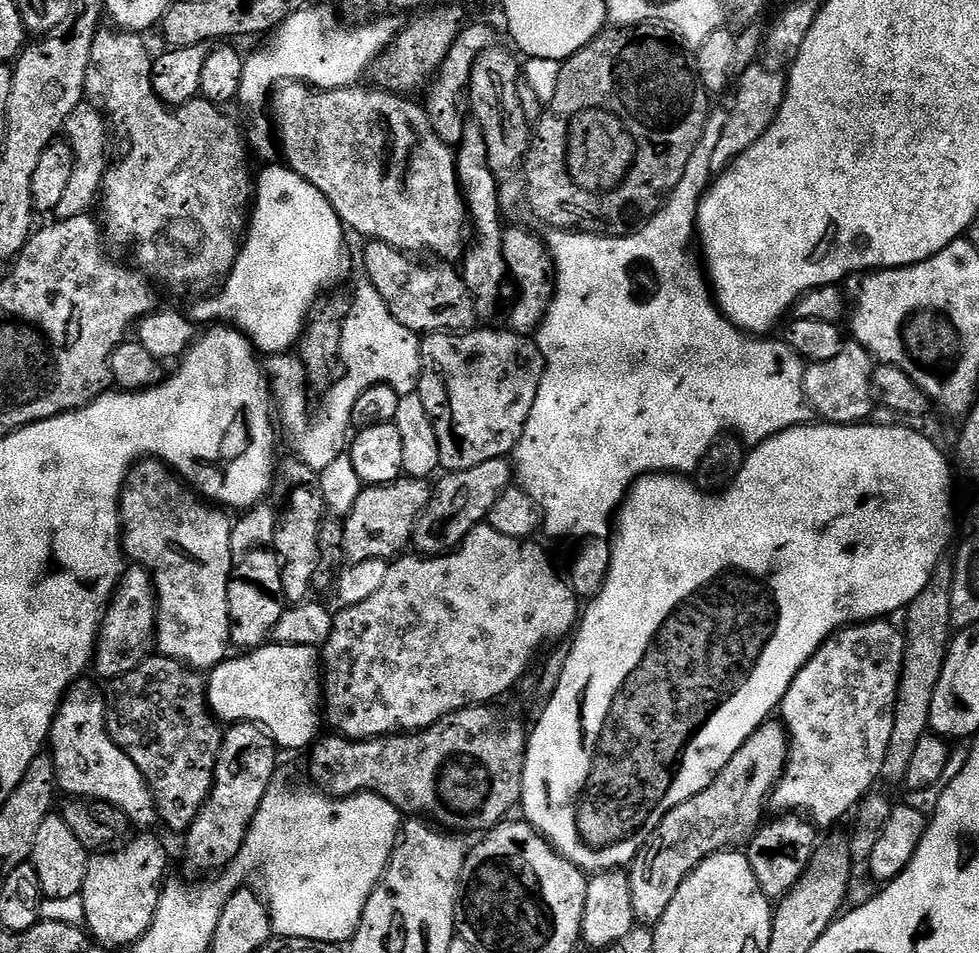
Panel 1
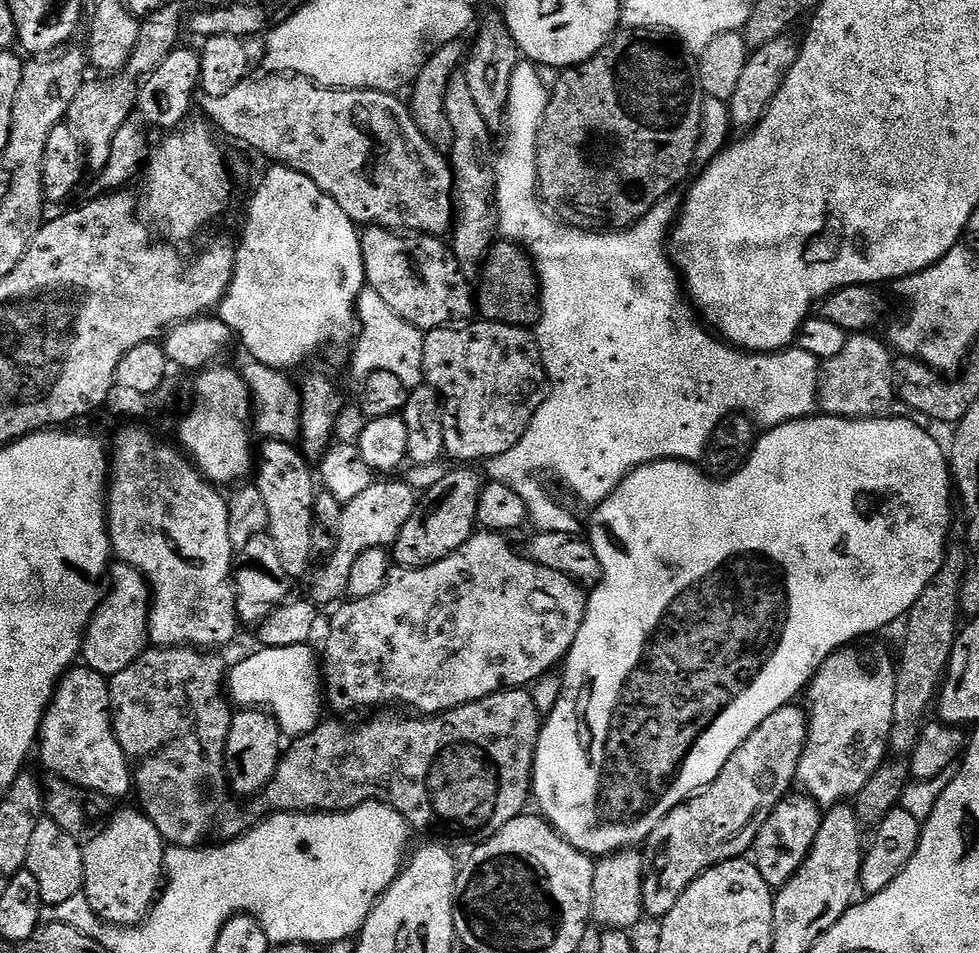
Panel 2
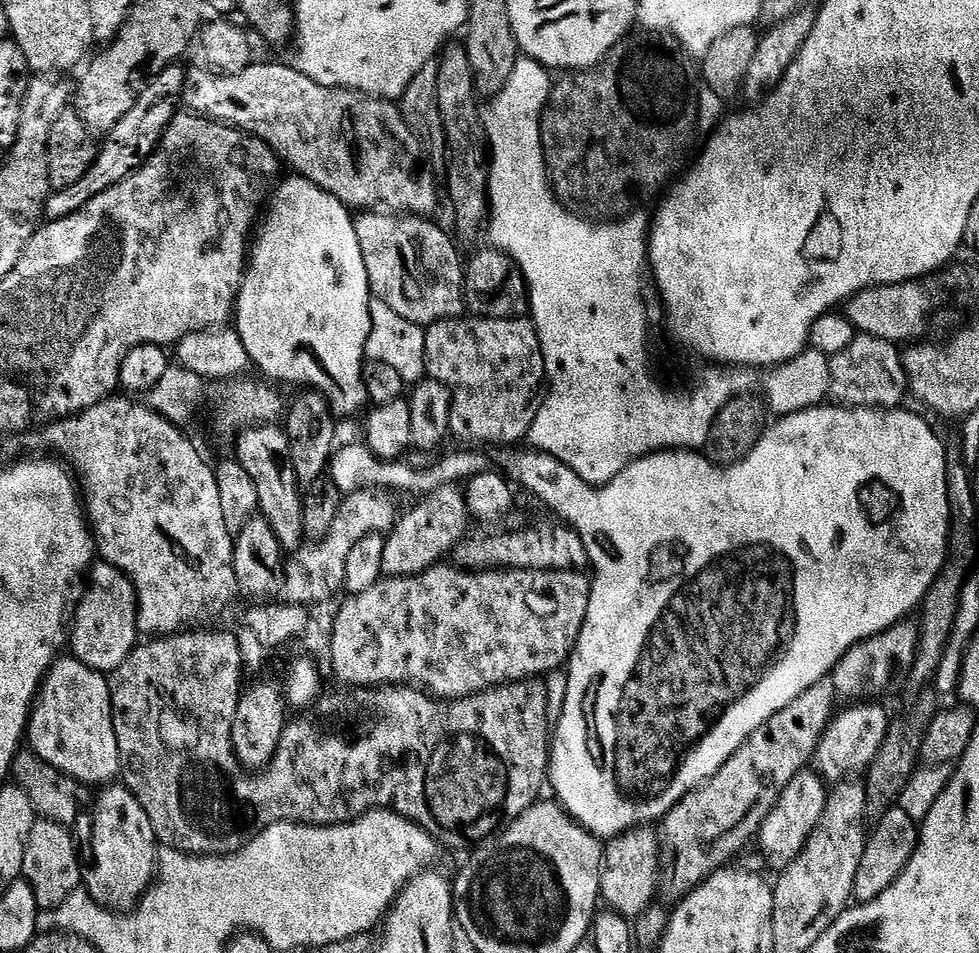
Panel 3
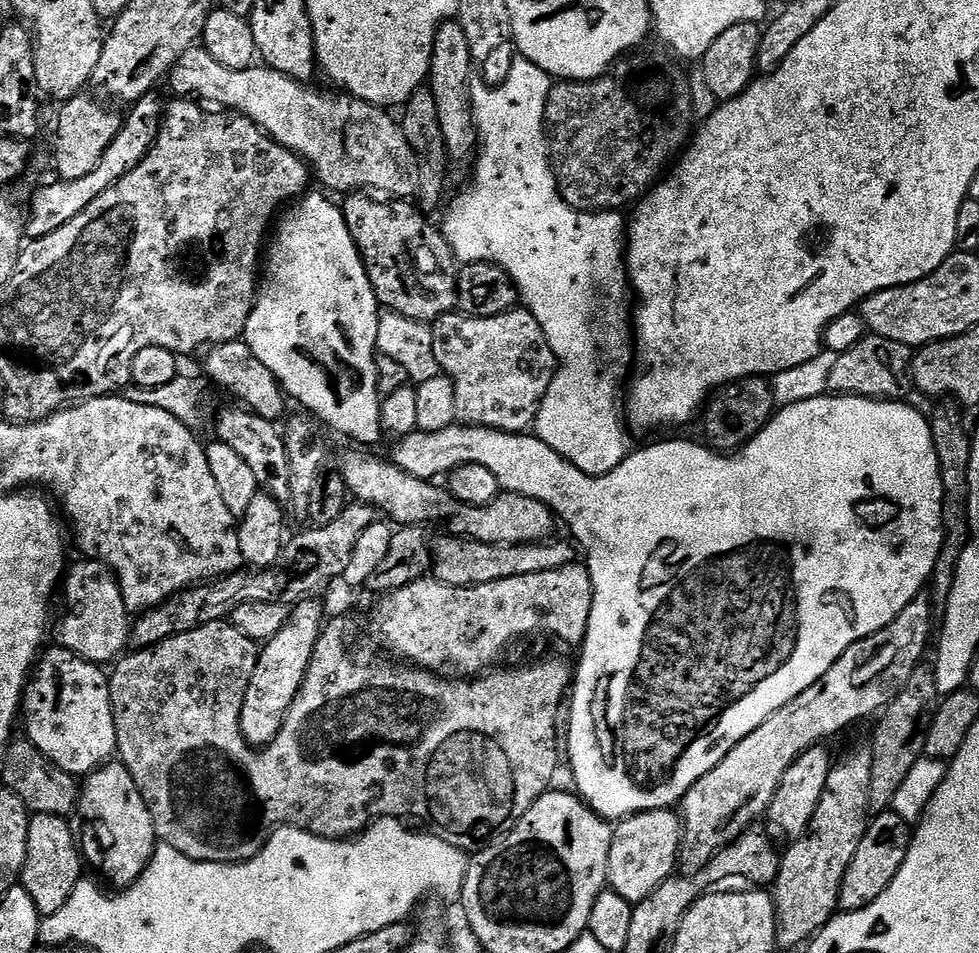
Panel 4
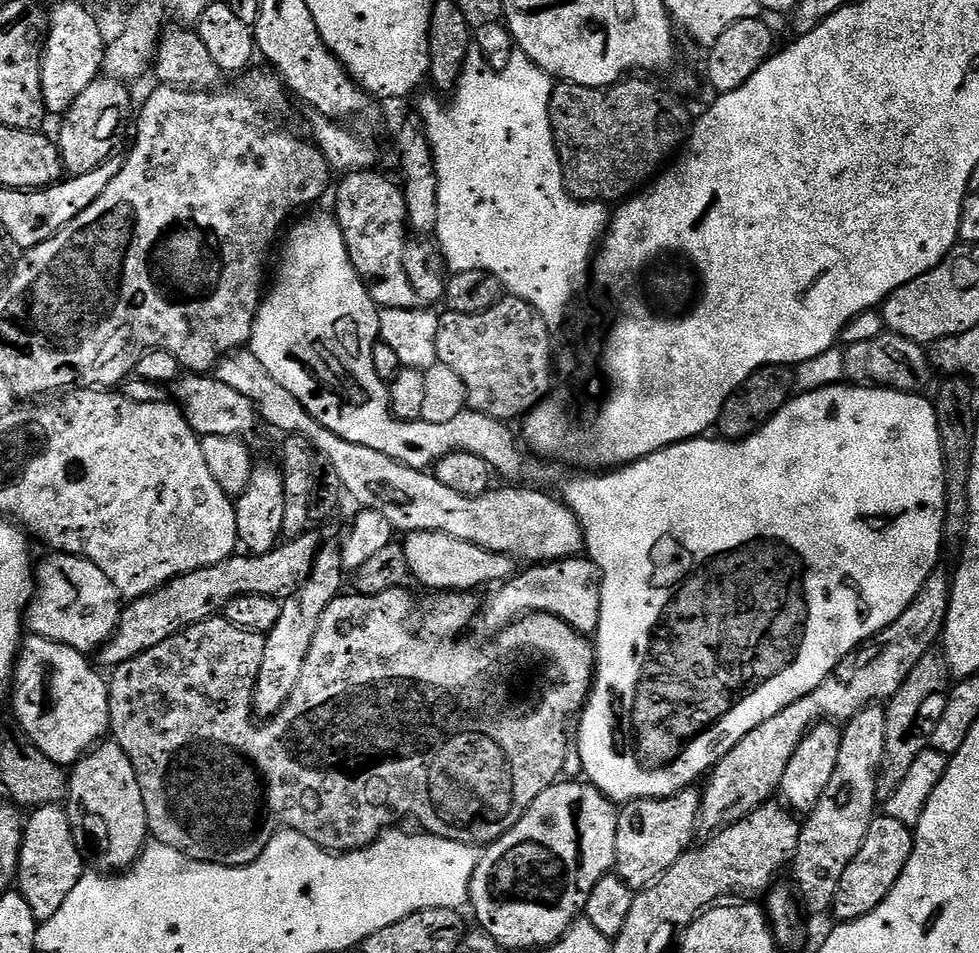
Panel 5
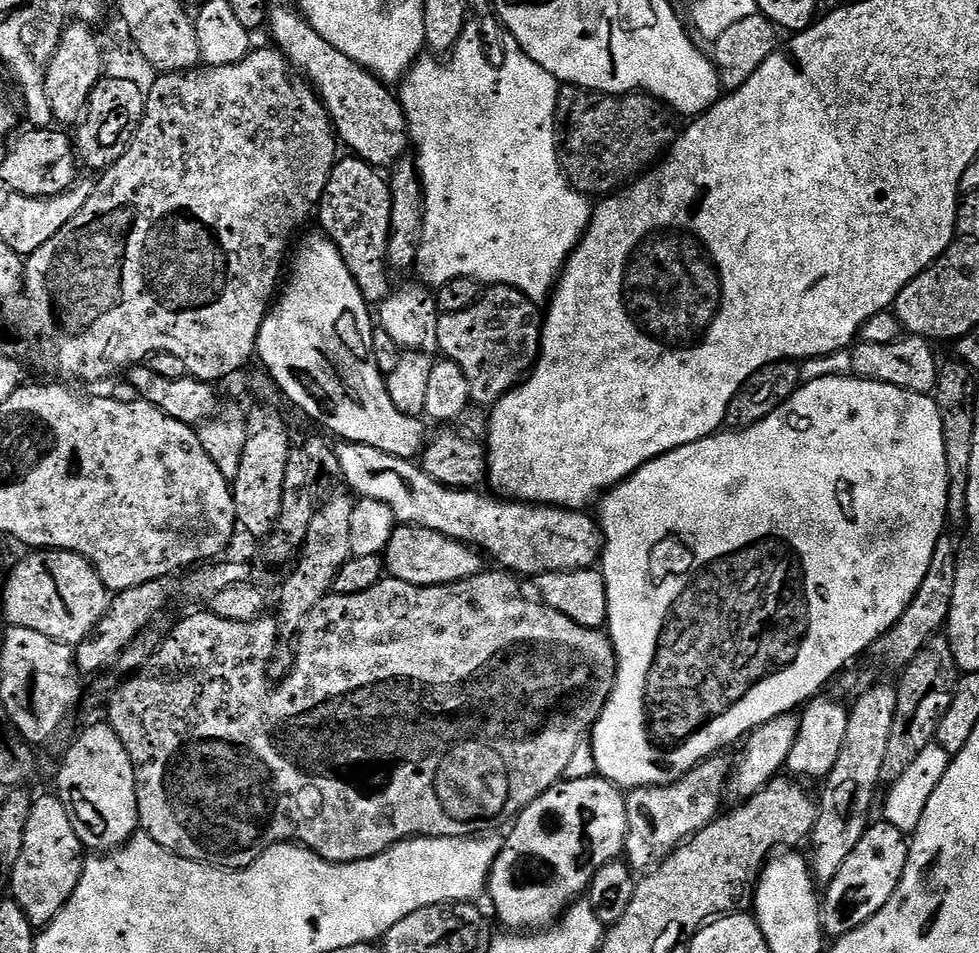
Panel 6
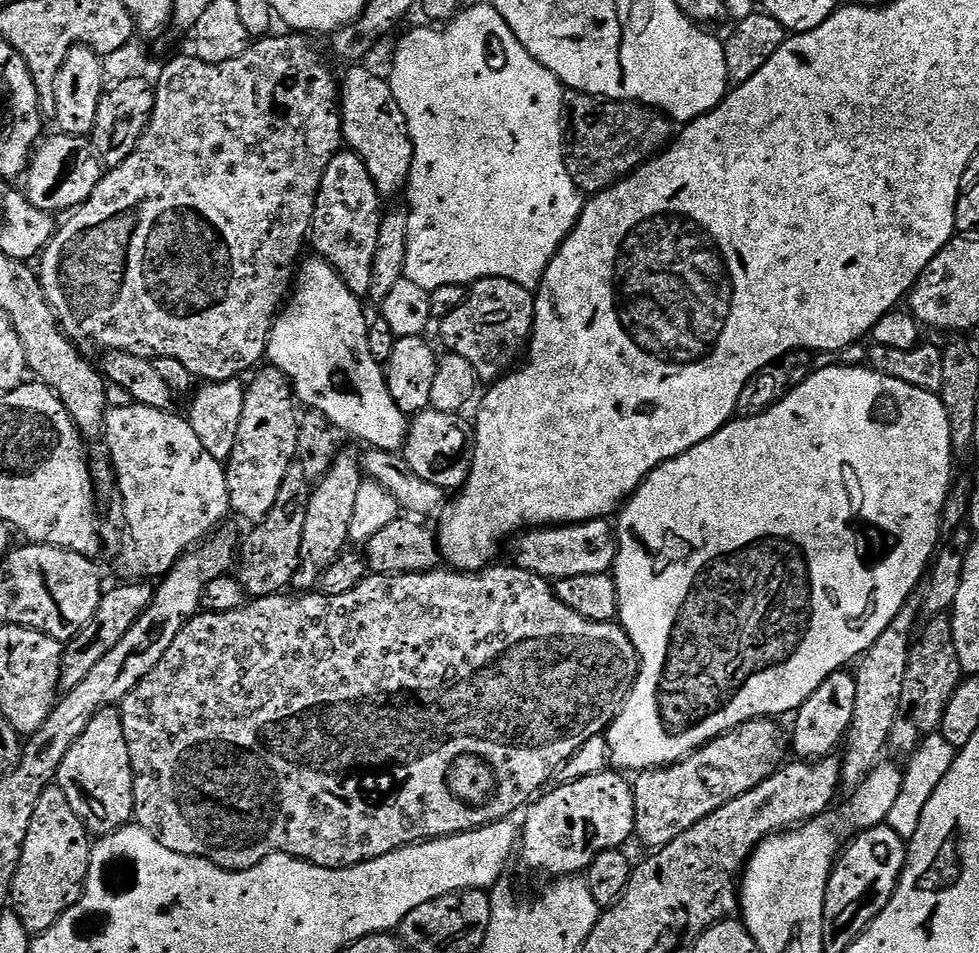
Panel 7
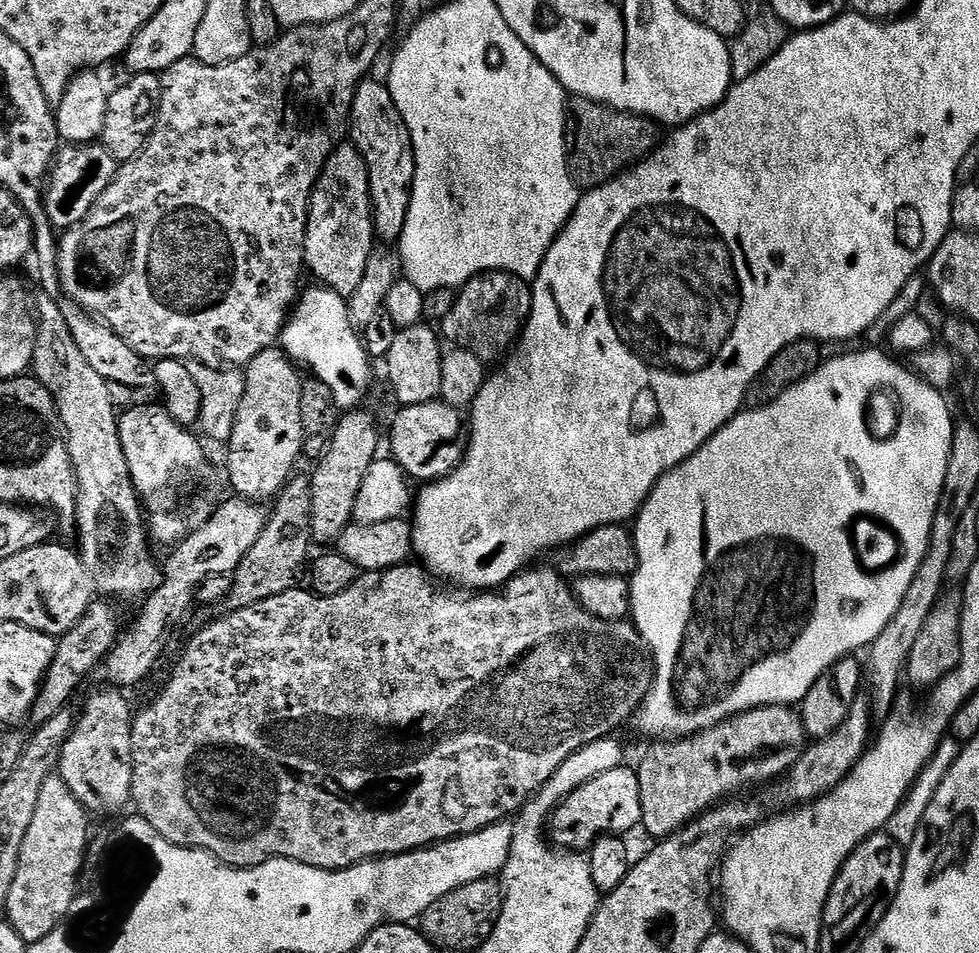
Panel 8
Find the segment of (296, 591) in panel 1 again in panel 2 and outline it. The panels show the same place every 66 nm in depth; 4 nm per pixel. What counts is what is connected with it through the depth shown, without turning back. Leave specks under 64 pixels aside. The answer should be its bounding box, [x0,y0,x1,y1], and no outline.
[254,439,318,578]

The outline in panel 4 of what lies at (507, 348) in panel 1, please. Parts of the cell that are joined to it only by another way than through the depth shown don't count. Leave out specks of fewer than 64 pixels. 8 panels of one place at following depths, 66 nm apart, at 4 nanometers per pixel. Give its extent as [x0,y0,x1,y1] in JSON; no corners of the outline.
[430,306,558,433]

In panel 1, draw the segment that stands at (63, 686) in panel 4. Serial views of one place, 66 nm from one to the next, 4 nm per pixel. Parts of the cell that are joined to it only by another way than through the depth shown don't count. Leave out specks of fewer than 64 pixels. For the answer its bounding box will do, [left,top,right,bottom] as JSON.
[50,678,157,830]

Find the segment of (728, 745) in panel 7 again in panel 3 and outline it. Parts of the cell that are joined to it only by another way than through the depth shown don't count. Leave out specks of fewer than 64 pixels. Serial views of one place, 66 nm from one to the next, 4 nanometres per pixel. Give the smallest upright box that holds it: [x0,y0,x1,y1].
[600,826,661,918]

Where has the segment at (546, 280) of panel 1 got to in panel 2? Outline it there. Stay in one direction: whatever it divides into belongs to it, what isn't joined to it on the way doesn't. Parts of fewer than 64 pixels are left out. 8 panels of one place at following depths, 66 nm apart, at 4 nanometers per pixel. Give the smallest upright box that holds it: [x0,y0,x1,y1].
[474,239,540,328]

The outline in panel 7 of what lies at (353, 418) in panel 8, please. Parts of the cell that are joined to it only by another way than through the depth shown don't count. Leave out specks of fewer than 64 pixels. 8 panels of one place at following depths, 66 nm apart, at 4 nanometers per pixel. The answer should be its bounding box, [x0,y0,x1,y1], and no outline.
[291,449,364,591]

